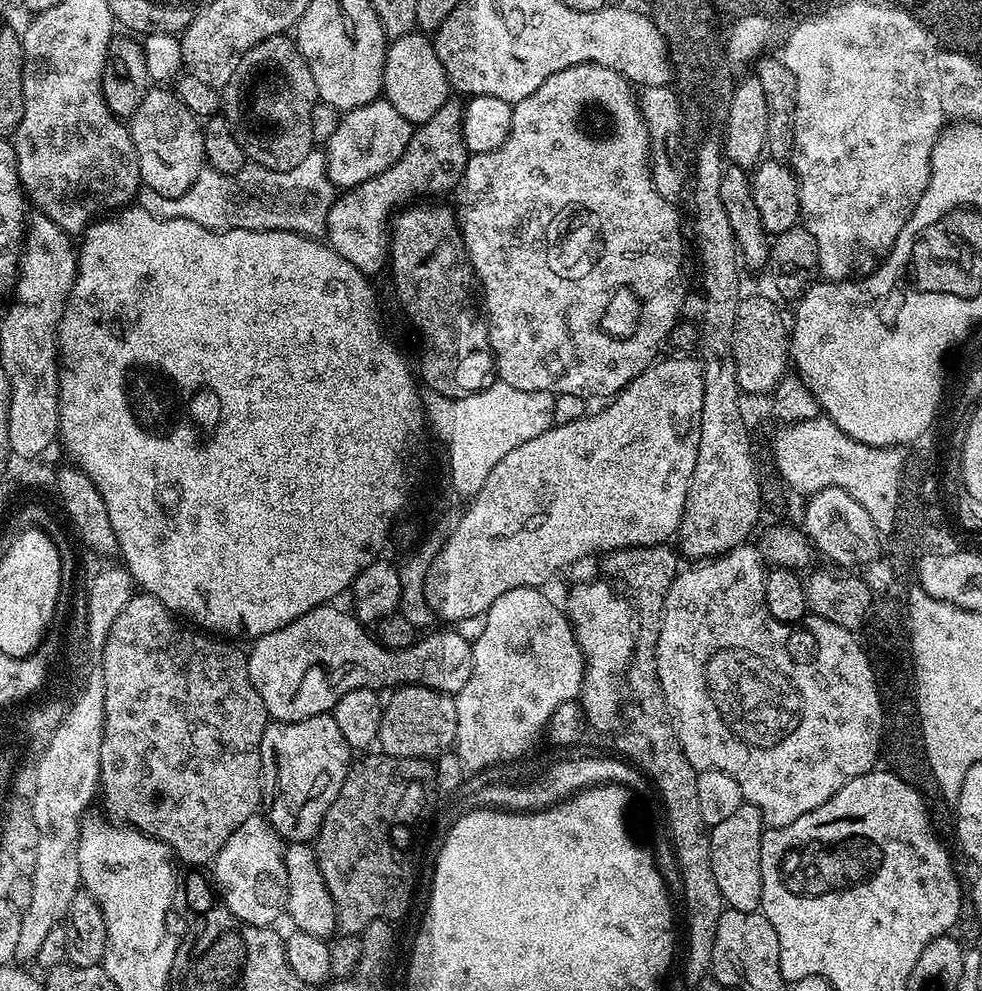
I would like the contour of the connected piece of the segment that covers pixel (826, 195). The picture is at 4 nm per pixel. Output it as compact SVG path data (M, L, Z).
M852 4L852 8L840 8L840 12L828 12L822 18L804 24L792 36L784 65L796 79L794 146L790 164L800 181L800 215L803 227L808 228L818 242L819 275L825 280L851 280L866 276L887 256L902 226L906 226L914 206L918 206L918 198L922 198L932 173L932 151L936 138L946 124L940 99L936 97L932 44L928 44L928 34L920 32L920 28L916 28L916 24L912 24L912 20L908 20L908 16L903 16L901 12L888 12L888 8L871 8L869 4Z

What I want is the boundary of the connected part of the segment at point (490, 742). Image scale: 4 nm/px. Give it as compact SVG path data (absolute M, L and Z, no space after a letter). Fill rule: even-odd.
M515 588L514 590L506 590L505 594L496 598L491 606L488 607L482 618L483 626L478 636L473 639L472 645L472 666L470 668L469 681L465 686L462 686L462 690L455 693L455 742L453 744L454 751L459 755L460 761L463 764L472 764L472 766L482 766L486 762L492 762L496 760L500 754L502 758L506 756L512 756L512 753L518 753L521 749L525 748L525 745L529 744L529 741L533 738L533 733L538 728L548 727L548 720L551 715L554 714L554 710L557 710L558 706L562 705L562 702L570 702L577 699L580 694L580 686L584 681L584 656L580 653L580 643L576 640L576 635L572 633L572 624L569 623L565 609L560 608L551 600L550 597L544 593L544 590L540 588Z

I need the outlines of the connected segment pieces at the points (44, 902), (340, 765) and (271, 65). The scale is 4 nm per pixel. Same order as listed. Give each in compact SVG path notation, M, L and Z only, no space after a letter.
M92 676L88 680L88 688L84 688L84 696L80 696L80 704L72 708L72 716L64 720L64 728L60 728L60 736L52 740L52 747L37 757L34 761L36 769L32 772L32 796L30 803L34 822L38 825L38 859L34 862L32 871L32 885L34 891L30 906L20 917L18 930L18 946L16 955L22 961L35 961L38 946L42 946L42 938L54 928L61 927L67 917L70 898L81 891L80 871L78 870L78 838L80 837L80 823L89 811L88 803L98 796L100 786L100 755L102 754L102 738L104 737L104 703L106 702L106 686L104 676Z
M335 715L311 716L289 724L269 723L260 743L260 798L272 829L288 842L308 842L322 826L326 810L338 798L354 760Z
M288 34L266 38L243 52L232 66L232 73L220 92L220 112L230 130L234 130L234 138L238 138L238 146L242 146L245 157L255 167L269 168L275 172L298 166L298 162L302 162L302 158L306 158L306 154L314 148L310 110L314 110L318 97L314 74L310 74L310 66L306 66L295 39Z

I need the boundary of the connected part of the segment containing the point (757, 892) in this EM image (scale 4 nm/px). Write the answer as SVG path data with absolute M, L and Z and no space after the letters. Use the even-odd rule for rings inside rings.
M742 803L730 818L711 825L710 866L714 866L714 879L727 907L743 912L759 912L762 902L762 838L766 831L760 812L750 803Z

